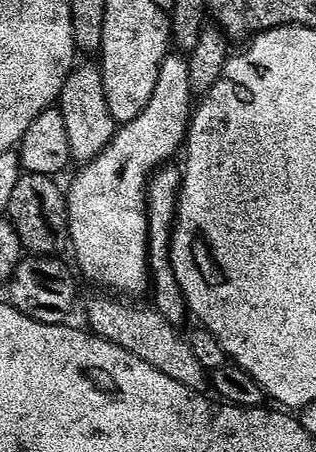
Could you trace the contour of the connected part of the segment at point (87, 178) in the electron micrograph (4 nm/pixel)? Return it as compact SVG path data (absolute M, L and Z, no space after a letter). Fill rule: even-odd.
M169 53L161 61L159 80L153 89L153 97L128 123L122 124L111 139L71 179L71 188L66 188L67 236L69 251L75 254L79 271L91 283L96 283L104 292L115 297L131 297L148 290L147 273L147 180L162 163L172 158L175 150L184 146L187 124L191 122L193 96L189 85L189 65L179 53Z

